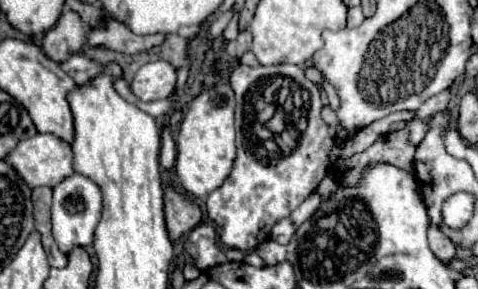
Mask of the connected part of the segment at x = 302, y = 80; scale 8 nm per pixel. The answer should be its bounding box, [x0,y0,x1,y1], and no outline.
[206,65,334,251]

